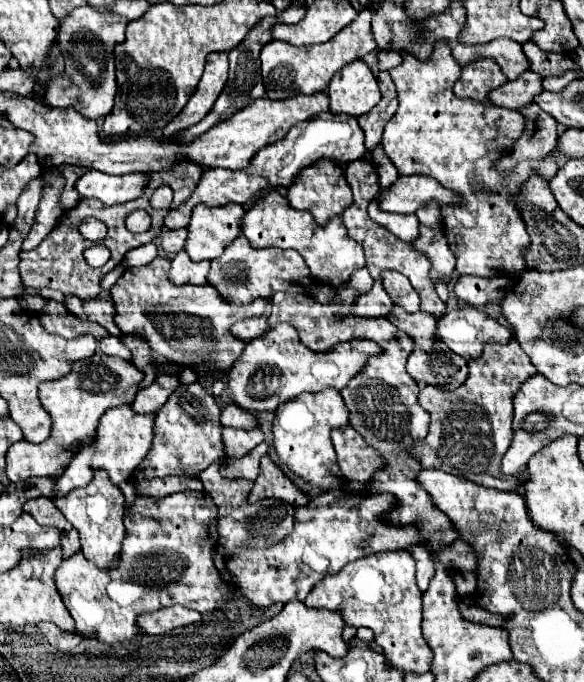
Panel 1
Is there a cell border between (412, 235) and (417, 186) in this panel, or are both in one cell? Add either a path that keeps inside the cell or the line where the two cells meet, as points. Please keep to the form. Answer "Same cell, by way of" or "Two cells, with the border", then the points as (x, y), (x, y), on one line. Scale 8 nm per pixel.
Two cells, with the border (377, 198), (377, 200), (379, 200), (380, 209), (383, 209), (385, 212), (401, 214), (403, 216), (415, 216)

